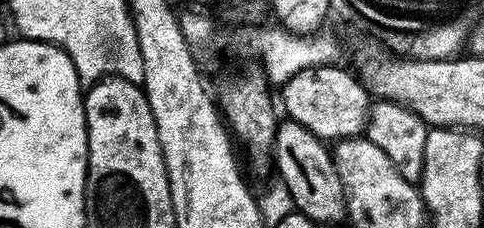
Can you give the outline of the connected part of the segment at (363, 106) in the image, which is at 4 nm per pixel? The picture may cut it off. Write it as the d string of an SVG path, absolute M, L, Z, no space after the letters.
M334 64L303 68L301 72L295 72L279 90L279 102L283 110L285 105L289 113L286 114L288 121L303 124L303 128L322 140L358 137L369 120L371 95L356 73L349 68L344 70L343 67Z

